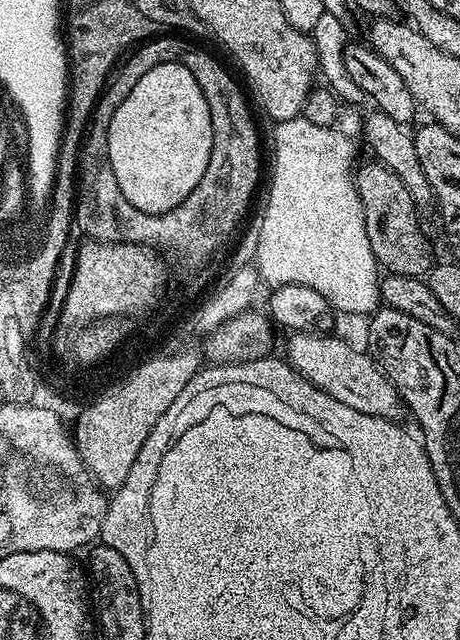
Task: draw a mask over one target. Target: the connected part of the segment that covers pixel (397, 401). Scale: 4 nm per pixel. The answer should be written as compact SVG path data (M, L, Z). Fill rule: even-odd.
M290 332L286 340L285 359L305 380L312 382L312 386L324 394L332 394L336 402L344 402L344 406L352 406L352 410L360 410L360 414L401 421L401 416L408 412L406 403L373 355L366 350L361 352L356 345L338 336L330 335L334 334Z

